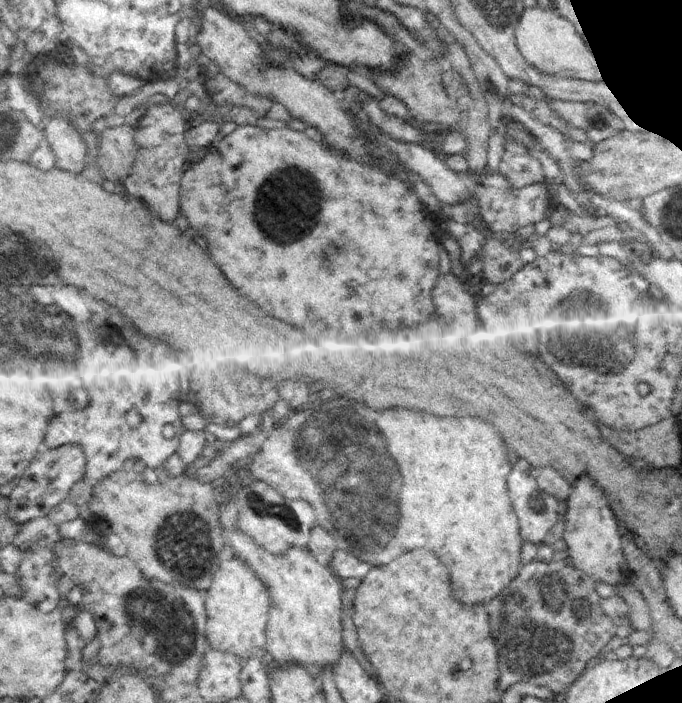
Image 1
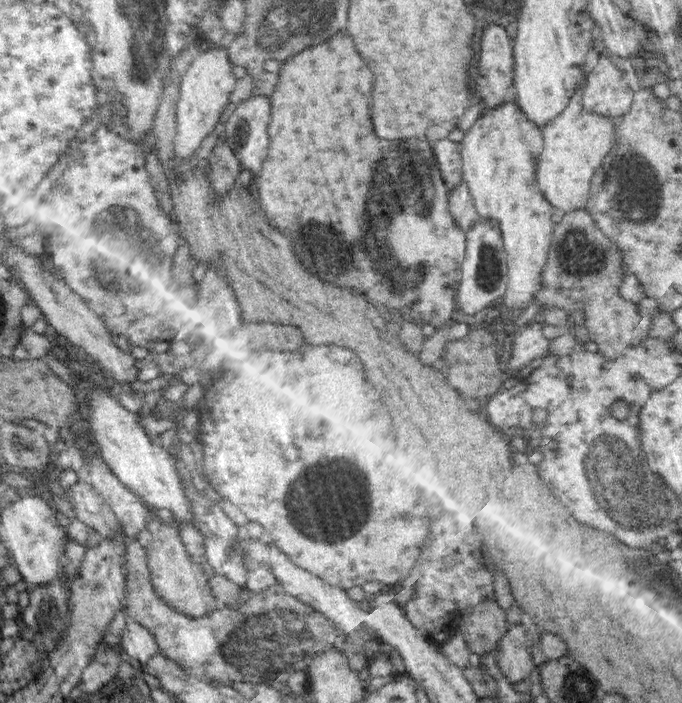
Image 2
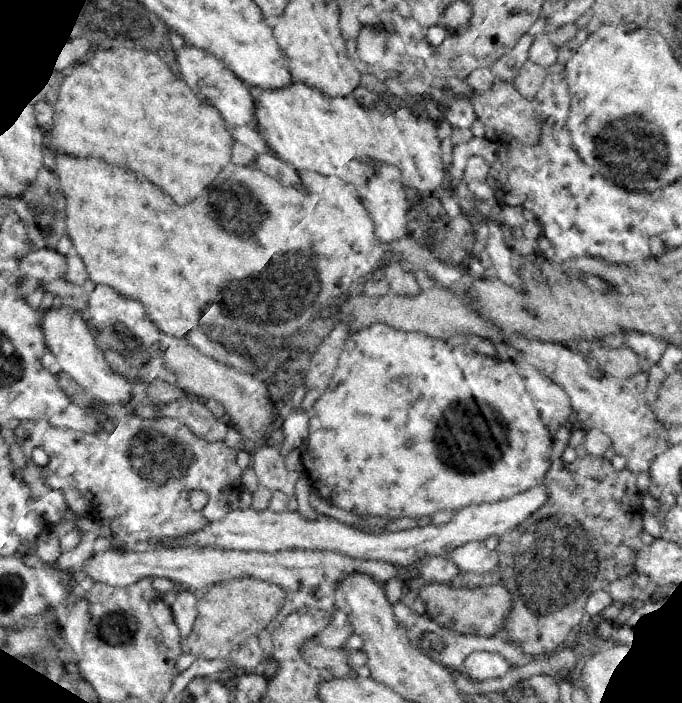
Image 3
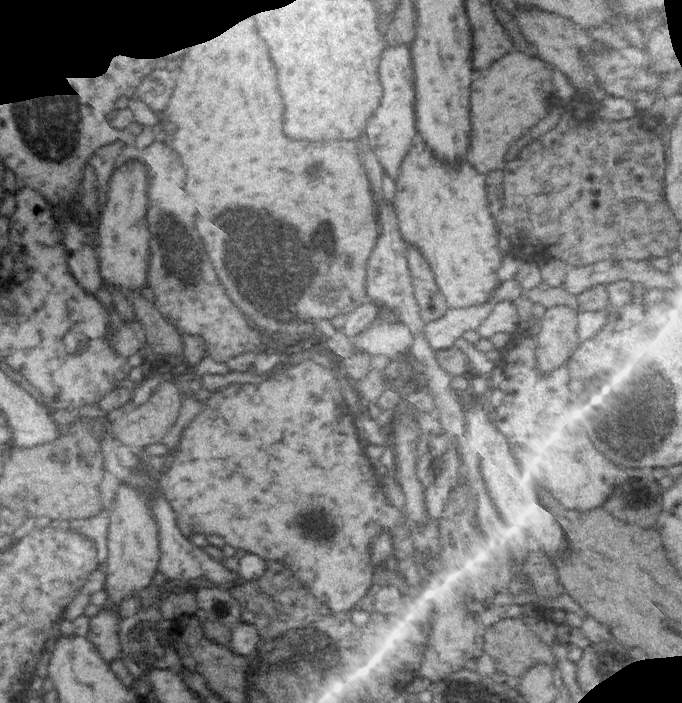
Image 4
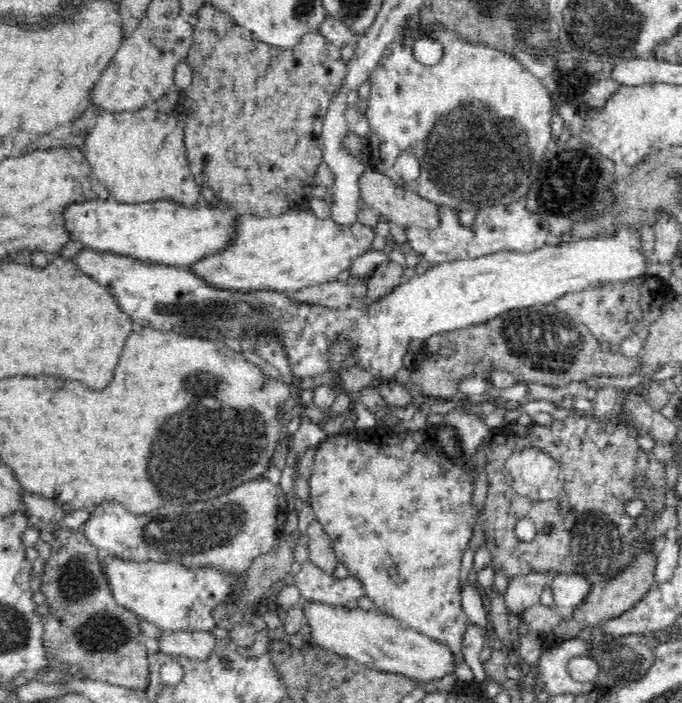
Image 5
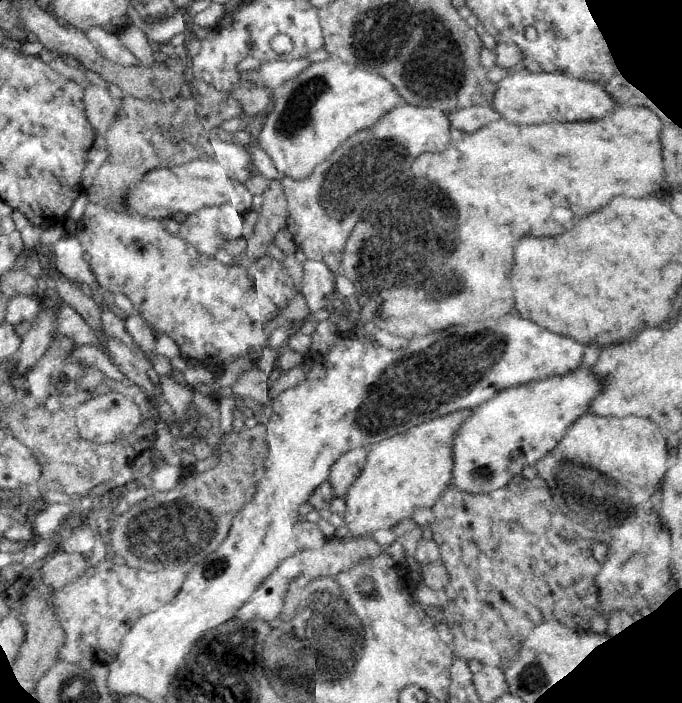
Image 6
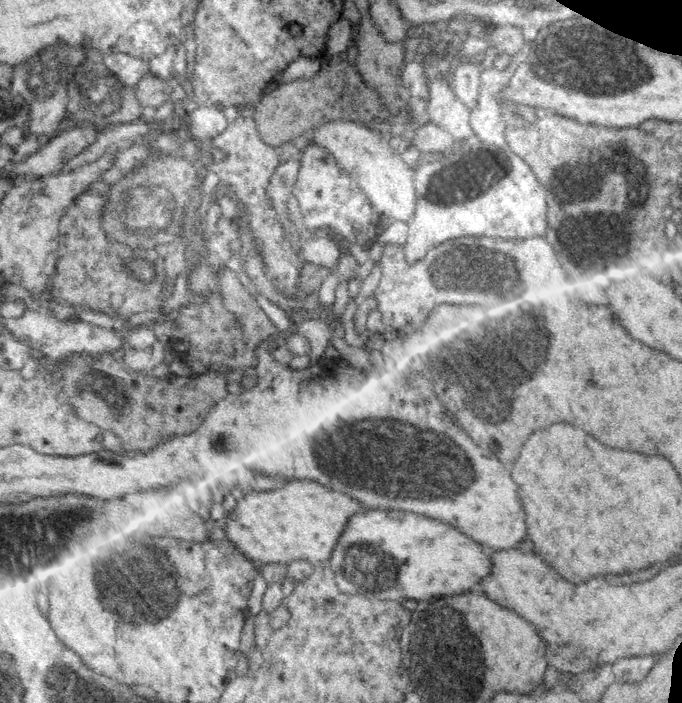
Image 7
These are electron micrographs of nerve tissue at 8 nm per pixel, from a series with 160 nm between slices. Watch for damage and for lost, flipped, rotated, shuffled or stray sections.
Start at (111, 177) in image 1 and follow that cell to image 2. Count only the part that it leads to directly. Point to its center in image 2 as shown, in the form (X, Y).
(484, 627)

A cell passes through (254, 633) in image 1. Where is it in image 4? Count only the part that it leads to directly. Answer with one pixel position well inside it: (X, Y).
(508, 98)

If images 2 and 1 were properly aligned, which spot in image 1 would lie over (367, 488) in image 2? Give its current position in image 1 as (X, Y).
(258, 233)

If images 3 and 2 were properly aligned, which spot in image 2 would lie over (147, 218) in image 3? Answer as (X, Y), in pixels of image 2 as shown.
(346, 109)

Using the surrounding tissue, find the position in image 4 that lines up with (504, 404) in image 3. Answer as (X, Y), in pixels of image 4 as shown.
(364, 523)

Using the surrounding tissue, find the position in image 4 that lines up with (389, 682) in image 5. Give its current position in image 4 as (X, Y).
(108, 508)

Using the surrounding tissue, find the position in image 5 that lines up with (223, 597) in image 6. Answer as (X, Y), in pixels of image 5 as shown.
(529, 256)

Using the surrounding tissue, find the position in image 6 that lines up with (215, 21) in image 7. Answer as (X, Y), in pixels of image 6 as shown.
(7, 182)

